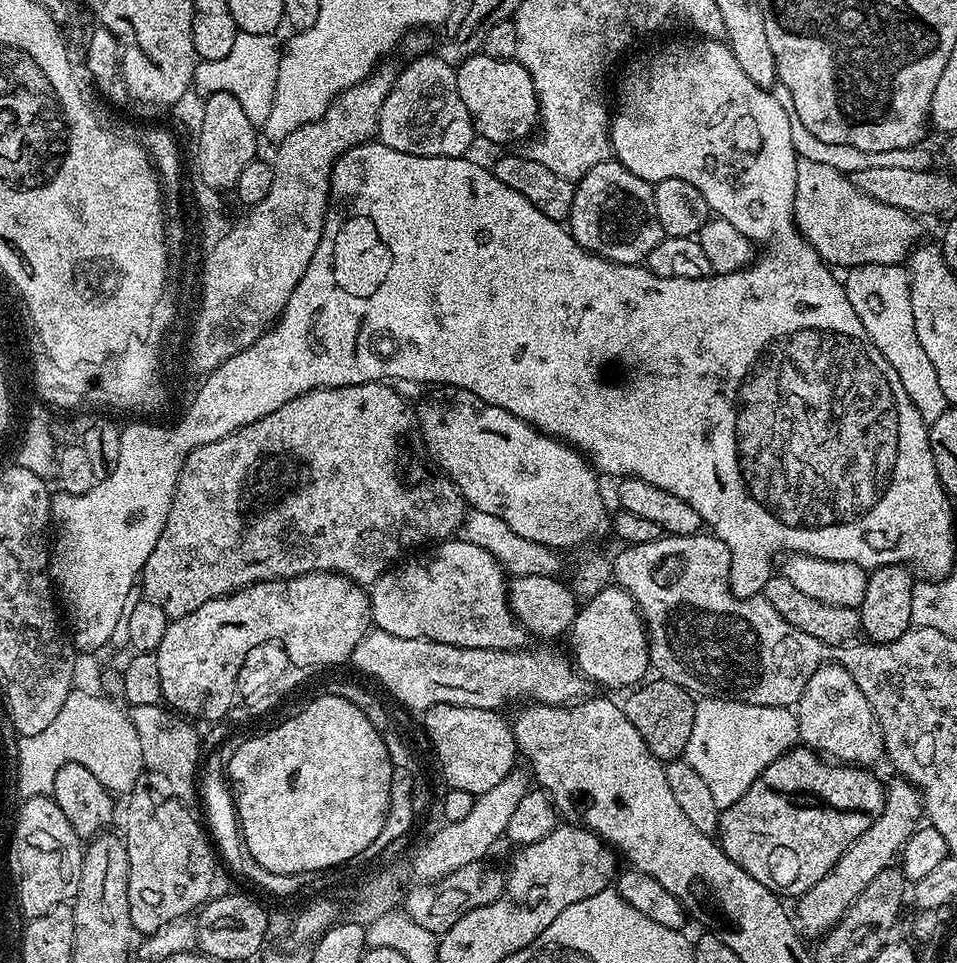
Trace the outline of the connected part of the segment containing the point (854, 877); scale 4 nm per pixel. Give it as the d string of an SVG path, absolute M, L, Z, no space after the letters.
M900 776L894 778L895 779L891 783L888 782L885 787L883 808L876 816L874 822L847 847L847 850L842 854L842 858L827 872L825 878L822 878L822 881L815 883L810 890L804 892L803 895L797 899L795 903L797 904L796 912L794 908L794 914L799 929L806 936L808 934L812 936L811 938L816 938L824 935L831 929L833 925L844 916L846 910L852 905L853 900L862 894L866 886L868 886L884 868L889 867L895 861L895 858L903 849L905 841L916 831L924 812L923 797L908 780Z

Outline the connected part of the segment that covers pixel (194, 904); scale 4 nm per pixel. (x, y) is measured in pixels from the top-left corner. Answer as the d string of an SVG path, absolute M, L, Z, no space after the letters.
M137 786L127 793L128 809L124 812L122 835L130 862L128 875L130 922L137 933L151 934L161 932L163 928L175 924L177 920L191 917L213 899L211 886L214 885L214 878L218 871L216 865L218 856L205 825L199 819L196 821L192 817L190 809L183 808L180 805L183 803L176 798L156 800L155 794L144 787Z

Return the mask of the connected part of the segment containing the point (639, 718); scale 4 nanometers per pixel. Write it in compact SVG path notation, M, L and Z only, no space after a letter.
M652 678L633 687L625 696L628 697L622 700L622 707L626 718L630 718L634 730L642 734L642 742L646 742L646 746L651 751L656 748L656 751L653 752L655 755L660 752L658 759L661 762L675 760L672 752L677 752L679 757L683 757L694 725L697 701L693 693L669 680Z

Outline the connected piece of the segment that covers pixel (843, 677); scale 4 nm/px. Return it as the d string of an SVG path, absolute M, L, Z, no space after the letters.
M839 662L826 663L810 674L794 713L799 739L829 761L841 765L872 766L876 759L884 756L882 726L878 726L878 718L874 718L874 710L870 702L866 702L866 694L858 690L858 682L850 678Z

